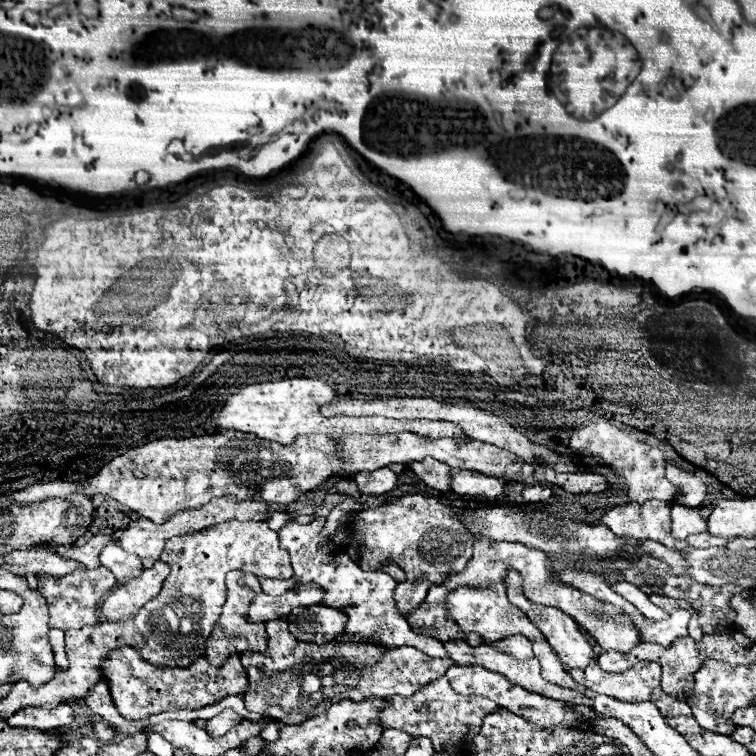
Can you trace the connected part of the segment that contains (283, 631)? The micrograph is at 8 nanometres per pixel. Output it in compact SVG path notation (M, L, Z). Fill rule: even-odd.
M272 619L266 621L266 633L268 633L268 647L262 653L244 651L240 653L240 661L248 673L248 693L244 693L244 705L248 711L260 713L264 717L270 717L284 725L298 725L304 719L312 715L324 713L332 703L340 703L344 699L350 699L354 703L360 703L368 697L386 697L386 695L412 695L426 683L442 677L450 665L454 665L452 659L434 659L426 653L414 649L414 647L396 647L396 649L382 649L372 643L300 643L292 637L292 633L286 629L284 619ZM312 679L318 679L318 687L306 689L304 685Z

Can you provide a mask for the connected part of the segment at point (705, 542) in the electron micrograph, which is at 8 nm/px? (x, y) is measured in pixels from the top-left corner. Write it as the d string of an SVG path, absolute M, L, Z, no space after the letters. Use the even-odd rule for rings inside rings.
M704 531L704 533L698 533L698 535L690 535L688 539L686 539L692 547L714 547L714 545L718 545L718 547L724 547L724 543L728 543L728 539L724 539L724 537L712 537L708 531Z

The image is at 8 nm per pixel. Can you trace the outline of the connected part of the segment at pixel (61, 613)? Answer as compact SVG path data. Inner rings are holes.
M106 567L76 569L74 573L68 573L64 577L40 575L38 585L40 585L40 595L46 599L50 609L50 627L68 631L68 629L80 629L84 625L94 625L100 621L98 605L104 599L104 595L116 585L116 577Z

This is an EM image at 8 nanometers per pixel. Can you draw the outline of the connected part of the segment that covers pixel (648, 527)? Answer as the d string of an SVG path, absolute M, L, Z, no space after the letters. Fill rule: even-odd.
M628 501L612 507L600 519L610 531L622 537L634 537L636 541L658 541L674 551L686 551L688 543L672 537L670 533L670 503L664 501L646 501L636 503Z

